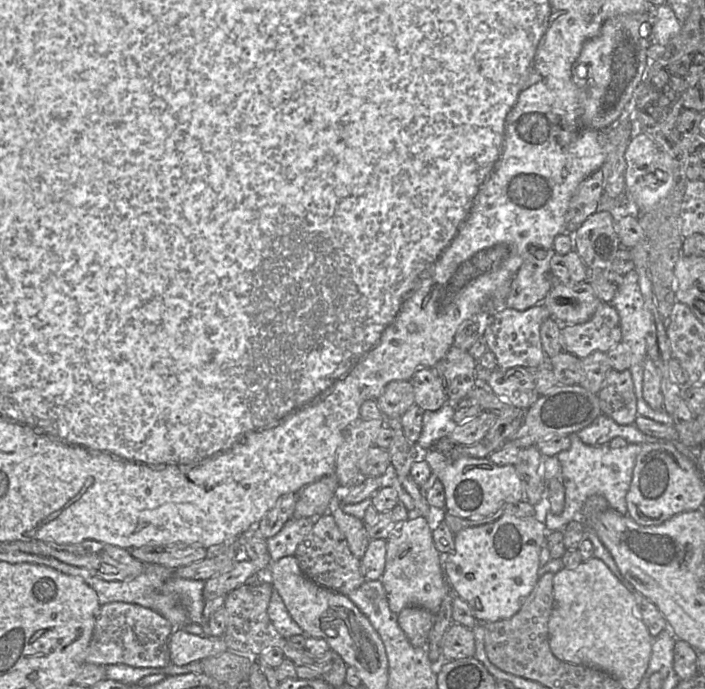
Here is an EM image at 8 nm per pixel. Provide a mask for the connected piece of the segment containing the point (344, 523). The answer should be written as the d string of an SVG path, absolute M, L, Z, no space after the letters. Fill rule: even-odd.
M339 488L331 498L327 512L334 517L337 526L346 538L351 553L356 558L361 559L371 540L368 536L366 525L362 519L347 514L341 509L338 495Z

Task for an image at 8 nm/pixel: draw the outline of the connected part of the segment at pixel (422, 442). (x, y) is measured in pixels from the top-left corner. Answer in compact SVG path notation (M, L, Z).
M444 404L436 411L424 411L422 419L422 431L415 443L420 451L427 451L434 444L455 429L457 424L453 420L456 405Z

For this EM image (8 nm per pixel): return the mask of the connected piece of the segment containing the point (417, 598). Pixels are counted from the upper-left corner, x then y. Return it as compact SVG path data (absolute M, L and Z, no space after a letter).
M427 518L407 519L386 539L385 567L379 580L391 612L398 614L405 607L418 606L435 615L450 585L444 574L443 556L435 548Z

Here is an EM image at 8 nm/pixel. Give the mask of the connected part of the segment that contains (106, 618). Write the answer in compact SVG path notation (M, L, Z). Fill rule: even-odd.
M111 602L102 605L87 649L85 663L127 664L138 668L162 668L170 662L169 641L173 626L156 611L137 604Z

